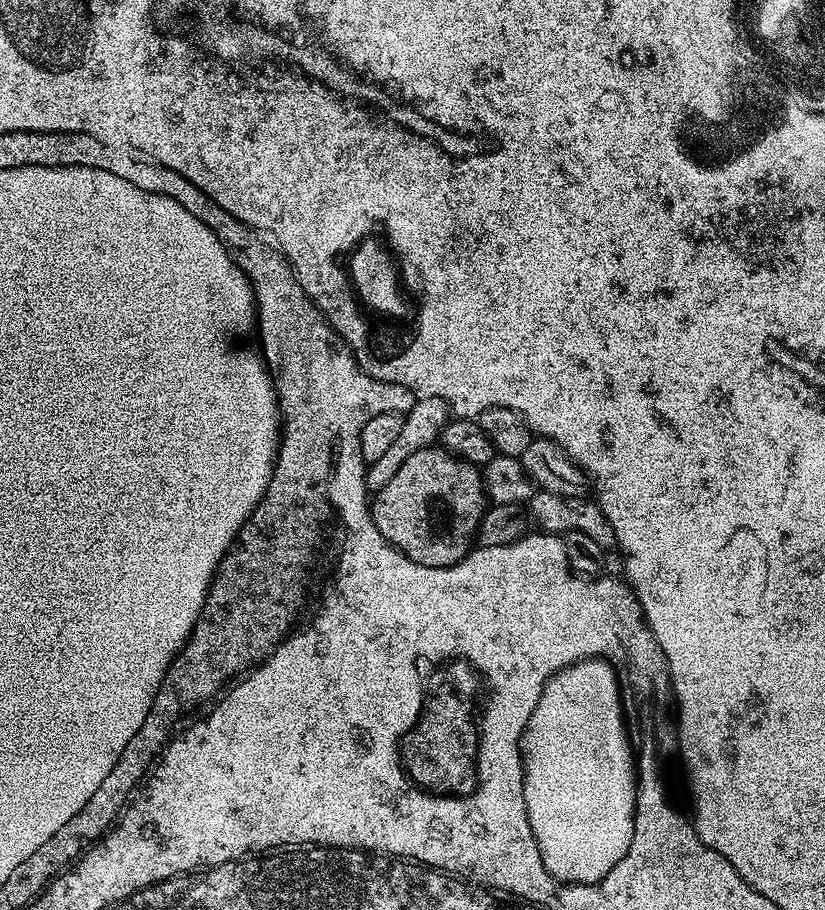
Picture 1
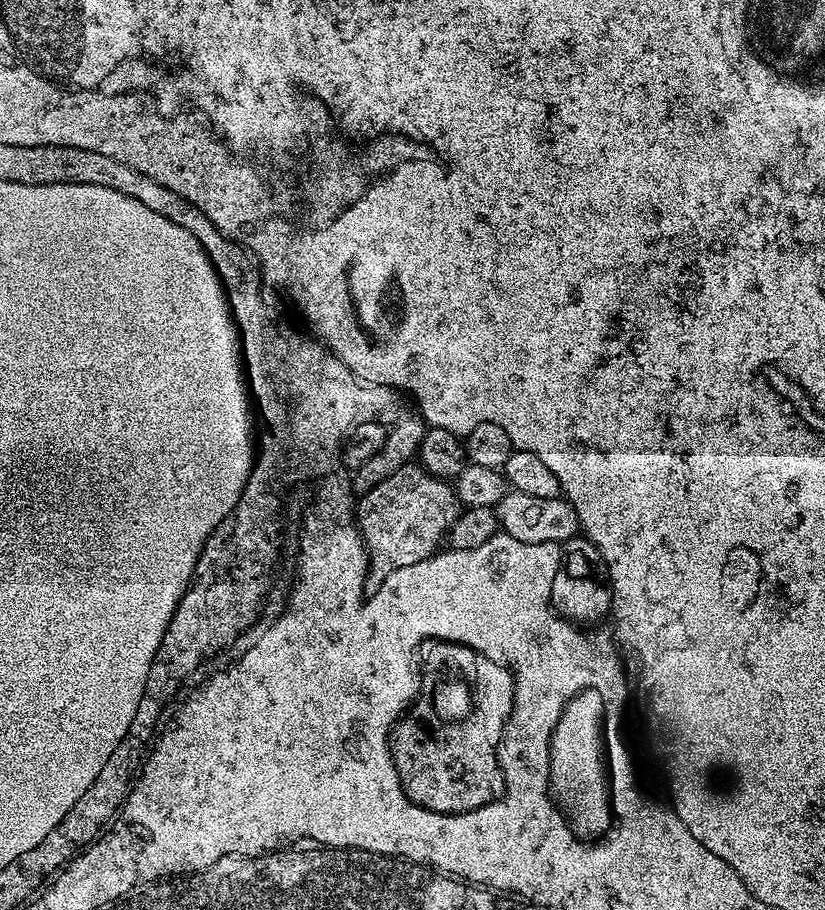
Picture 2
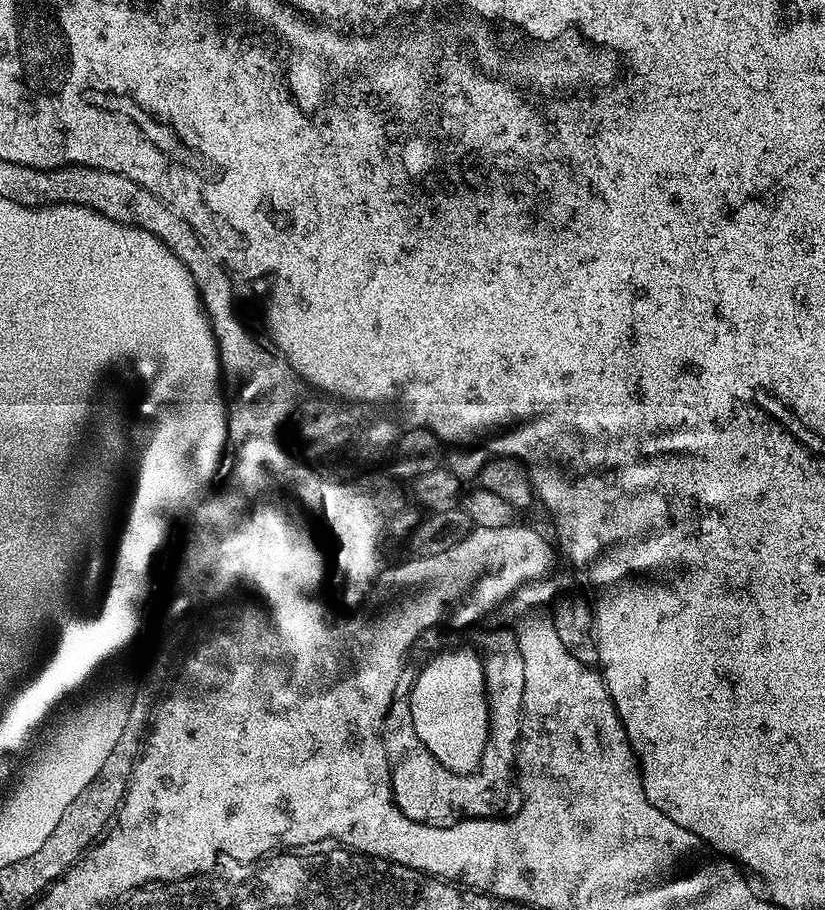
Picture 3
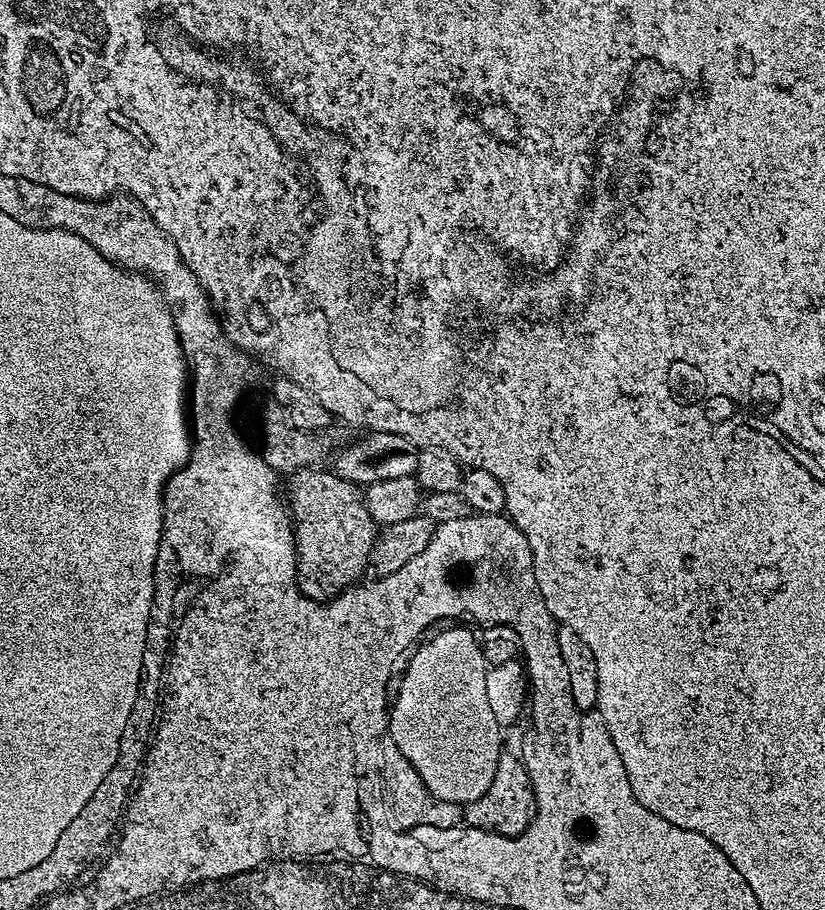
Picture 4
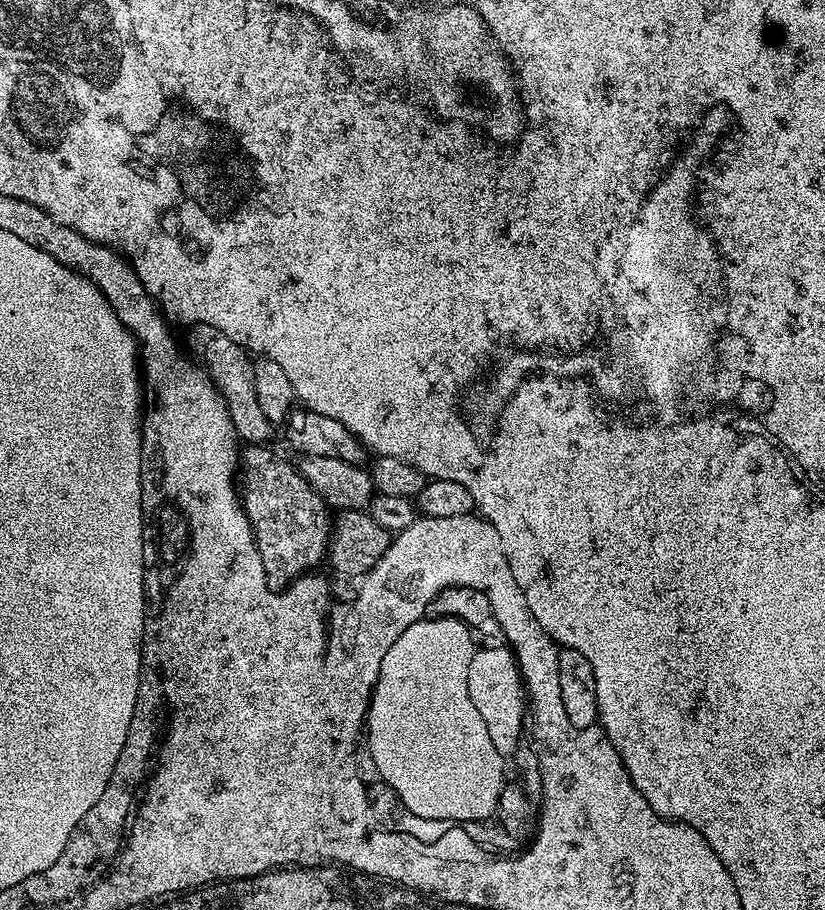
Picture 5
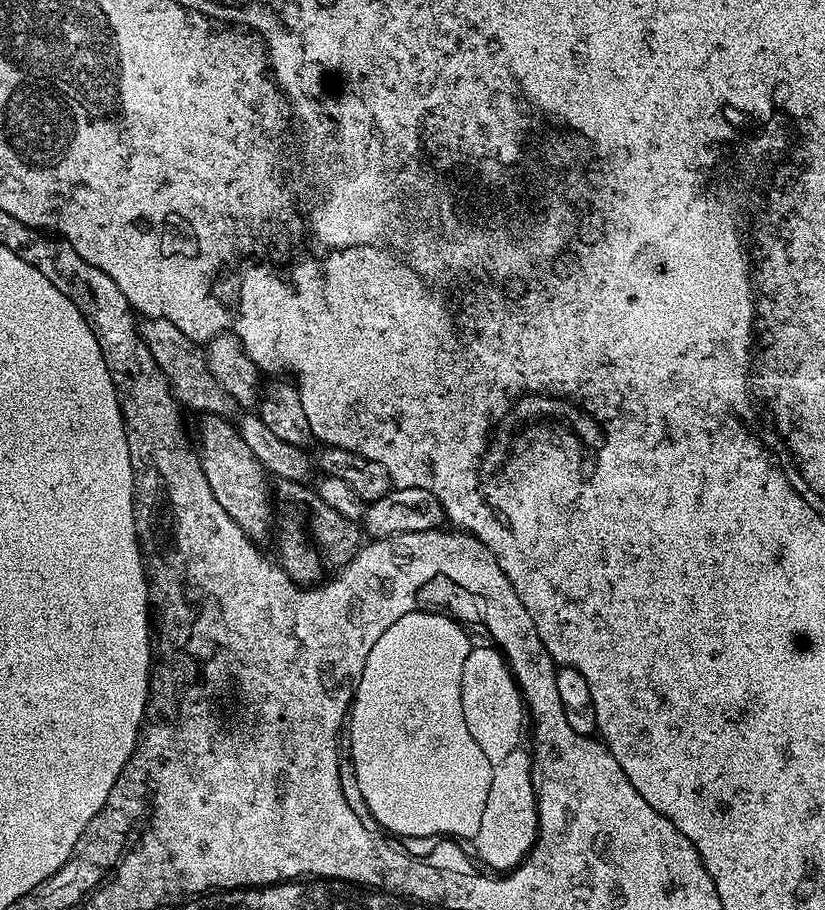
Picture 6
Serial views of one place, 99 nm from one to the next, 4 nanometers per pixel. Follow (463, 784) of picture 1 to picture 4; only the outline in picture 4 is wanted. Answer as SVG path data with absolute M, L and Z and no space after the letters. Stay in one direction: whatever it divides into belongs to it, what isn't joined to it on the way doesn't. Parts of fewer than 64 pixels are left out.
M513 726L508 729L506 736L506 747L501 751L498 770L494 774L494 782L490 782L490 790L486 794L482 794L482 798L463 805L463 807L454 807L450 802L437 800L436 797L430 794L430 790L422 782L419 770L414 765L411 765L406 758L402 758L399 754L393 755L392 780L390 776L390 787L386 792L386 800L392 803L392 816L396 819L393 820L395 827L401 830L410 828L450 828L457 822L463 821L469 828L482 828L486 832L497 831L501 836L514 837L522 835L532 824L533 818L536 817L536 789L534 787L534 779L532 780L531 774L528 773L529 765L526 763L526 760L526 765L524 765L524 760L520 757L523 752L524 755L526 752L526 740L523 730L520 729L520 726Z

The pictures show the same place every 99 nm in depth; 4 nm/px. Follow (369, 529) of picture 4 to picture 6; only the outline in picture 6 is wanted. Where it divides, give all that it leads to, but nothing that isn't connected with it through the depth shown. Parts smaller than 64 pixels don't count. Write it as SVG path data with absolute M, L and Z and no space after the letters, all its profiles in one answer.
M204 414L199 420L195 443L198 445L200 468L204 471L214 498L218 498L218 506L222 506L222 510L226 510L226 514L234 518L236 525L248 535L249 540L267 541L274 528L274 504L270 499L269 473L264 471L258 458L250 454L250 446L242 442L239 427L231 419Z

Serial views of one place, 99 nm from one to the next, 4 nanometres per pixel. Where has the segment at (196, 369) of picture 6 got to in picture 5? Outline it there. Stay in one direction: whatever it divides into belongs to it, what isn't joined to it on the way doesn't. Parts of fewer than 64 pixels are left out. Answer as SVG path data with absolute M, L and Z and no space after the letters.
M196 322L191 325L188 332L187 351L193 357L201 360L199 363L206 369L207 379L211 380L213 388L216 389L219 399L226 405L230 414L230 422L241 441L248 444L264 444L272 436L274 424L268 420L262 412L255 396L253 357L240 344L236 344L226 334L212 328L211 323Z

